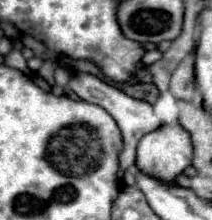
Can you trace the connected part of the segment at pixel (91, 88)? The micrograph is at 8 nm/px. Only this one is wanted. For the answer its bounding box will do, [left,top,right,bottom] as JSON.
[69,73,161,171]

